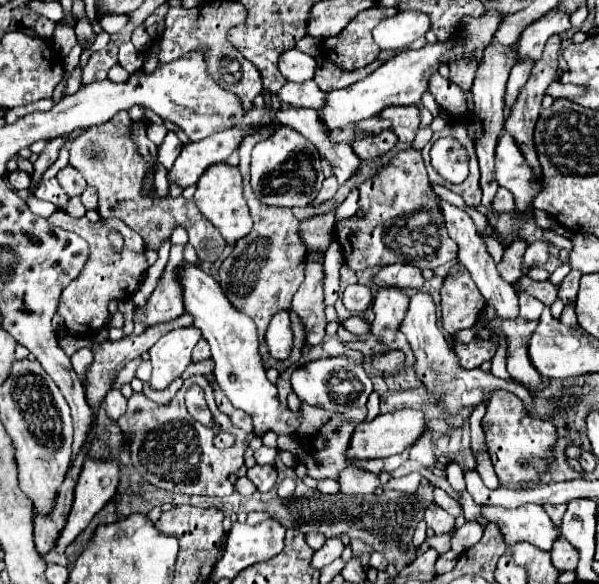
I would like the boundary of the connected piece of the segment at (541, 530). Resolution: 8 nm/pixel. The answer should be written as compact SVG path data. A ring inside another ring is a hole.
M488 505L482 507L482 515L502 529L508 547L526 541L540 551L550 551L554 541L560 539L560 531L540 505L522 505L522 509L494 509Z

